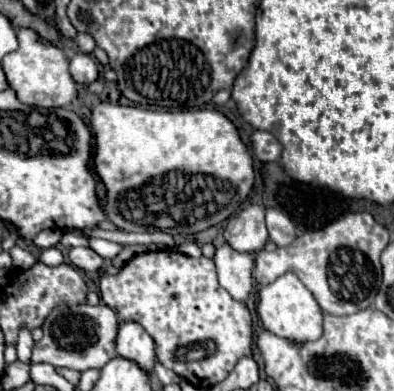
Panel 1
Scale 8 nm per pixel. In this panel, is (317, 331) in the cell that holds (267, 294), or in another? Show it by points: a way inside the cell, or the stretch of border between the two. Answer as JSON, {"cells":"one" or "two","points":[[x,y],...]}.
{"cells":"one","points":[[278,317]]}

